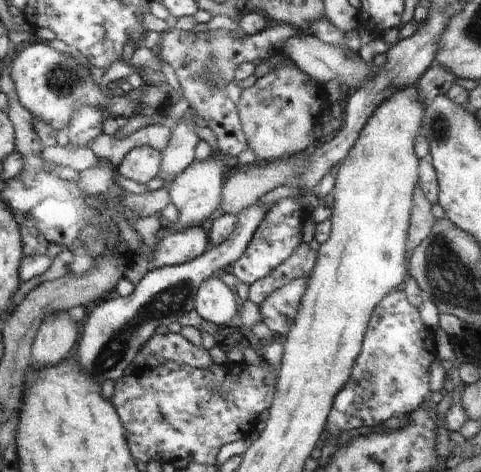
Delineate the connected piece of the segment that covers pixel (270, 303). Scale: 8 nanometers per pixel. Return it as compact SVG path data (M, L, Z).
M300 276L272 292L264 302L258 304L260 322L264 322L276 336L286 336L290 332L298 314L302 294L306 292L306 284L308 277Z

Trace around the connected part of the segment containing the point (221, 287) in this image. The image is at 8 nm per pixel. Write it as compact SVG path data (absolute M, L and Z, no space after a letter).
M212 275L200 284L194 300L195 310L204 320L222 326L237 322L241 301L219 277Z

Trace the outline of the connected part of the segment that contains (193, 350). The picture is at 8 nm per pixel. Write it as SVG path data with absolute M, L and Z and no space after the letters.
M180 333L154 334L138 352L132 367L137 370L146 367L146 358L154 355L161 361L175 361L194 368L212 368L212 357L204 347L194 346Z

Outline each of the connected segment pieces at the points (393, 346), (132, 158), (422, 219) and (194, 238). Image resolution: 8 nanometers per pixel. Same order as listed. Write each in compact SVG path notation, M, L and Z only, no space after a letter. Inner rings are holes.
M401 288L391 290L372 310L363 345L350 373L350 380L334 397L327 428L338 444L338 437L361 426L378 426L393 415L410 414L432 394L430 364L437 358L435 332L420 318Z
M136 146L132 148L117 166L118 172L140 184L146 184L156 178L160 172L162 153L150 146Z
M416 186L413 192L413 201L409 227L408 238L406 239L406 250L408 253L413 251L428 235L432 232L432 227L435 223L435 217L432 215L432 205L422 188Z
M205 226L186 227L184 230L165 236L154 250L150 270L178 266L196 260L208 248L208 235Z

